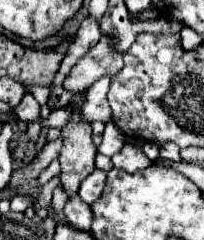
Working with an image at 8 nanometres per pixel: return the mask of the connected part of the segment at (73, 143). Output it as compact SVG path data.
M74 95L72 101L76 103L76 109L68 121L68 125L62 129L64 137L64 149L60 151L60 181L68 197L76 197L80 183L96 169L94 157L96 147L92 145L92 127L86 123L80 115L82 103L80 97Z

